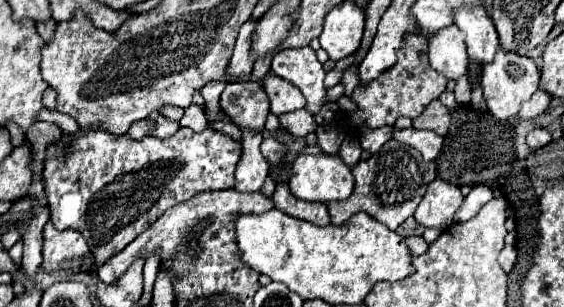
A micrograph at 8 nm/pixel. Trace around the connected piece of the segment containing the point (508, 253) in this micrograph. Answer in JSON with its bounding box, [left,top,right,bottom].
[499,245,517,273]

